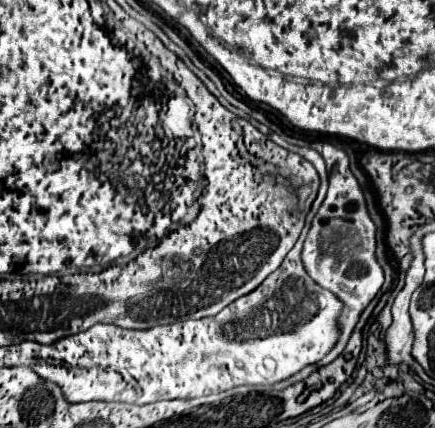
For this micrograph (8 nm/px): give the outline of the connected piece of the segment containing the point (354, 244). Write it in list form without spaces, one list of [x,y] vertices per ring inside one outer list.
[[[323,143],[323,147],[319,147],[317,151],[321,151],[321,155],[327,163],[327,169],[329,169],[329,191],[327,191],[327,197],[325,197],[319,213],[313,217],[311,229],[309,229],[307,239],[303,243],[301,261],[303,261],[307,275],[313,281],[317,281],[317,285],[321,285],[323,289],[329,289],[331,293],[335,293],[335,297],[343,303],[343,311],[339,317],[341,319],[339,321],[339,325],[341,325],[339,339],[337,339],[335,347],[321,361],[307,365],[293,377],[273,385],[273,389],[283,389],[285,385],[293,385],[293,383],[305,379],[309,373],[317,371],[319,367],[337,359],[337,355],[345,349],[347,339],[349,339],[355,323],[359,321],[361,311],[369,305],[369,301],[377,295],[377,291],[383,285],[383,269],[375,261],[375,231],[377,229],[367,213],[359,183],[353,177],[353,173],[349,171],[347,153],[343,149],[333,147],[331,143]]]

